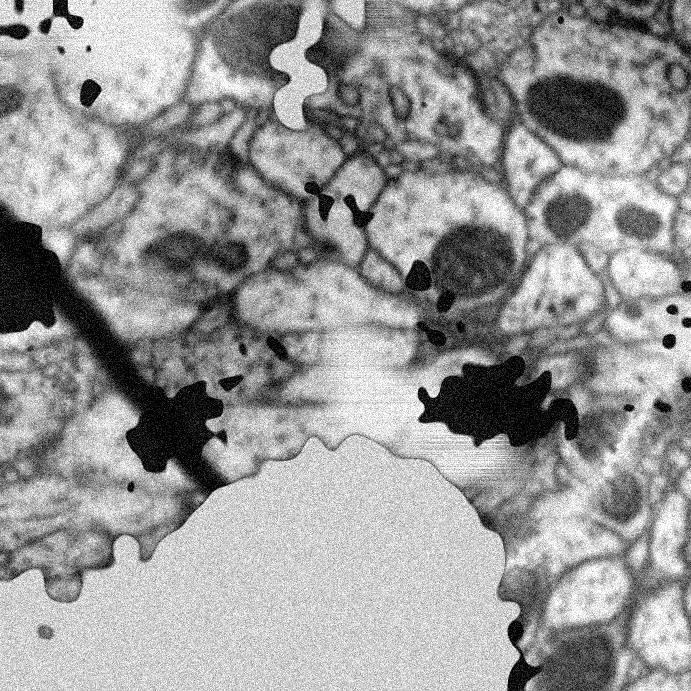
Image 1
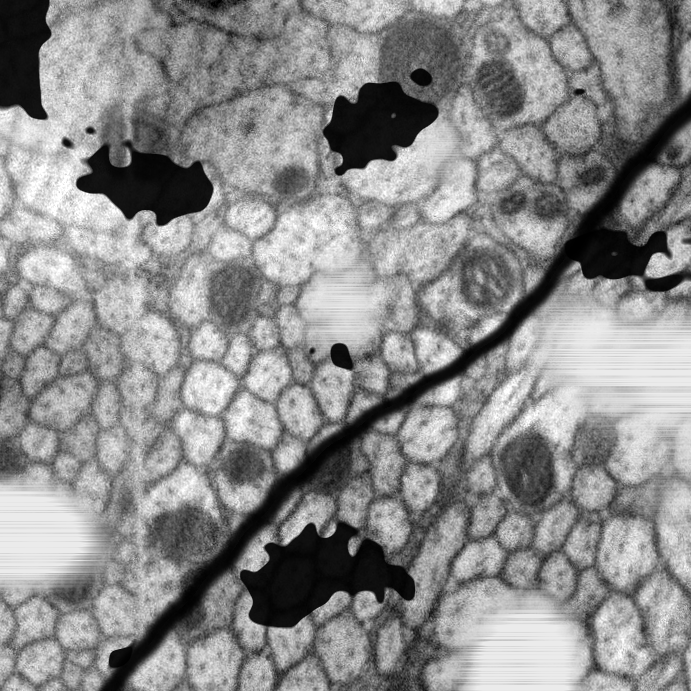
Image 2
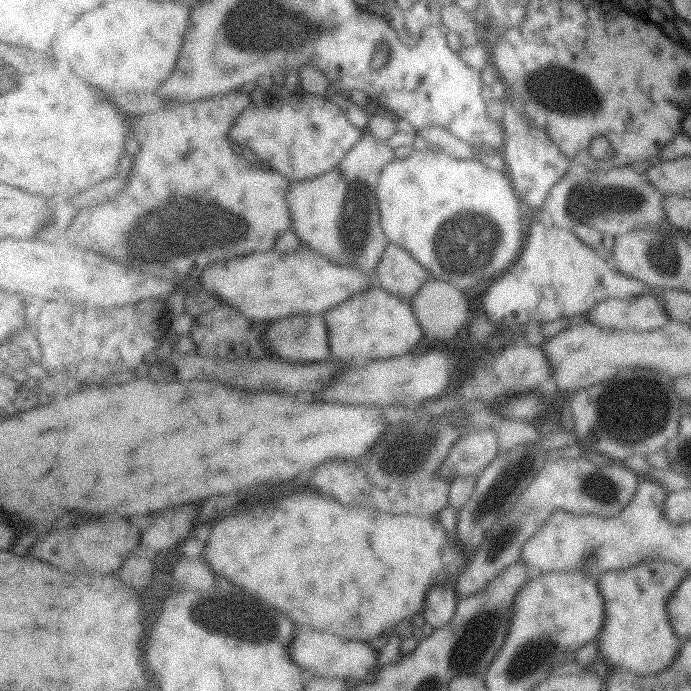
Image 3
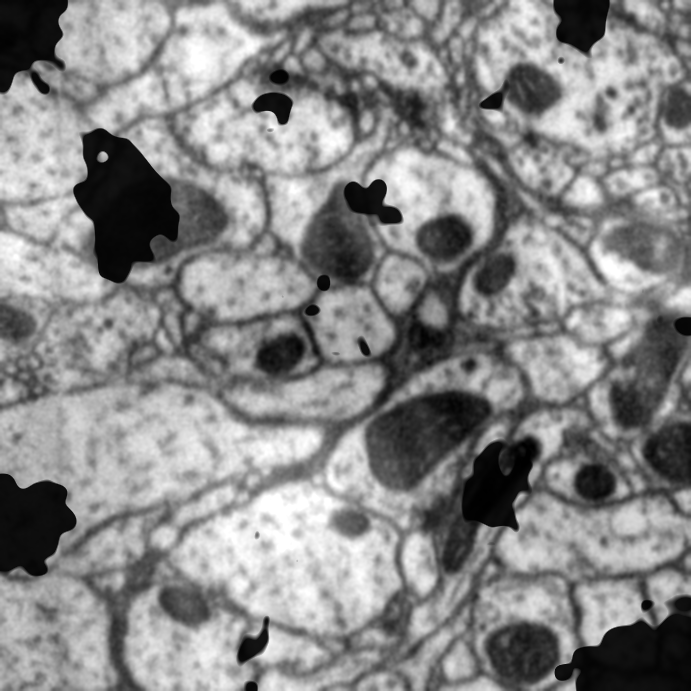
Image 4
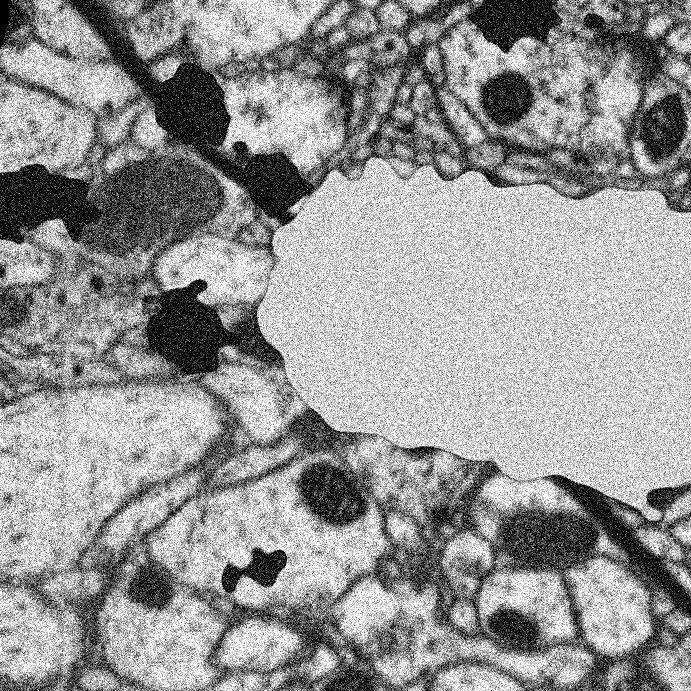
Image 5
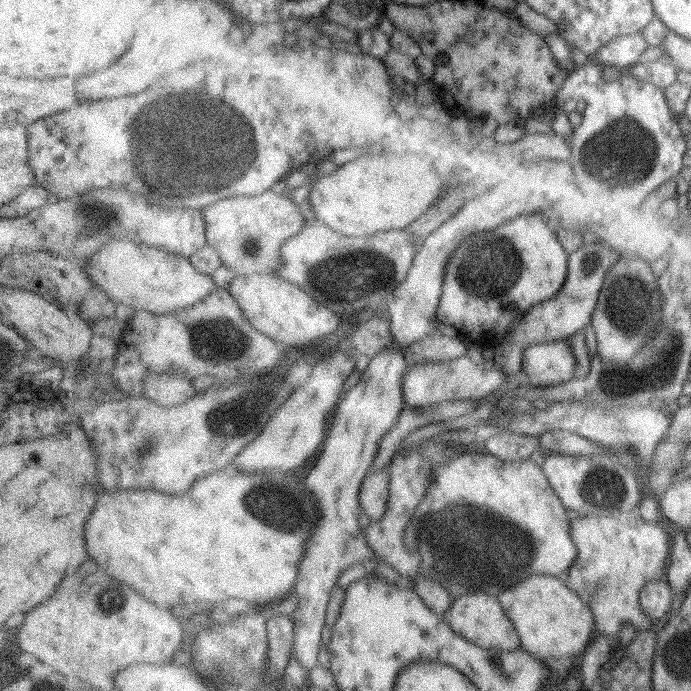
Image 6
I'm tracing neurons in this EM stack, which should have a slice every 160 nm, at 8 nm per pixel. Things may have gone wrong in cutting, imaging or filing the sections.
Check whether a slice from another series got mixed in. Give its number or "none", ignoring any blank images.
2

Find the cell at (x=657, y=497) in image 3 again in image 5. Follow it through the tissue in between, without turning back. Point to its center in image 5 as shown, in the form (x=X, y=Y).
(x=541, y=511)

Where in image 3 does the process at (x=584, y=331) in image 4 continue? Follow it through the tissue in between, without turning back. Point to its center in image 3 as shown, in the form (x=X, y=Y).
(x=644, y=315)

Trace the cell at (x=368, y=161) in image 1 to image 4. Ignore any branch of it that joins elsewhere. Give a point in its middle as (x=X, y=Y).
(x=322, y=219)

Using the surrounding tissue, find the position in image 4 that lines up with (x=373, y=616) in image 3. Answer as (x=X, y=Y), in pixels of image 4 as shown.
(x=373, y=616)

